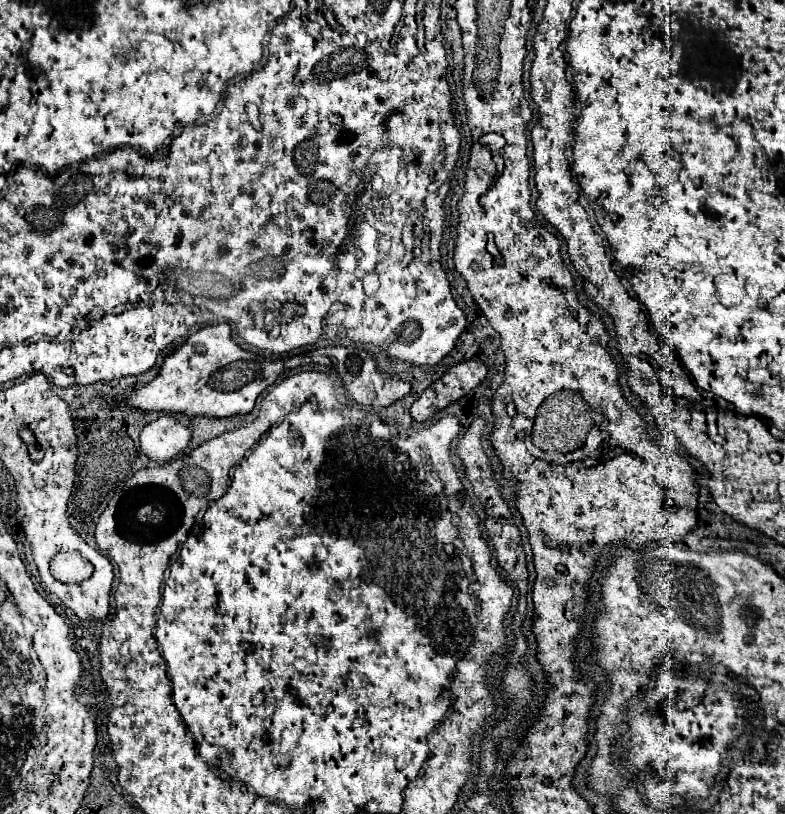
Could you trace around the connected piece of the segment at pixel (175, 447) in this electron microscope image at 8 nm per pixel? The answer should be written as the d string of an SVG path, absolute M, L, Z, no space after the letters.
M162 416L140 432L140 450L156 464L170 462L188 446L188 442L188 428L176 422L172 416Z

